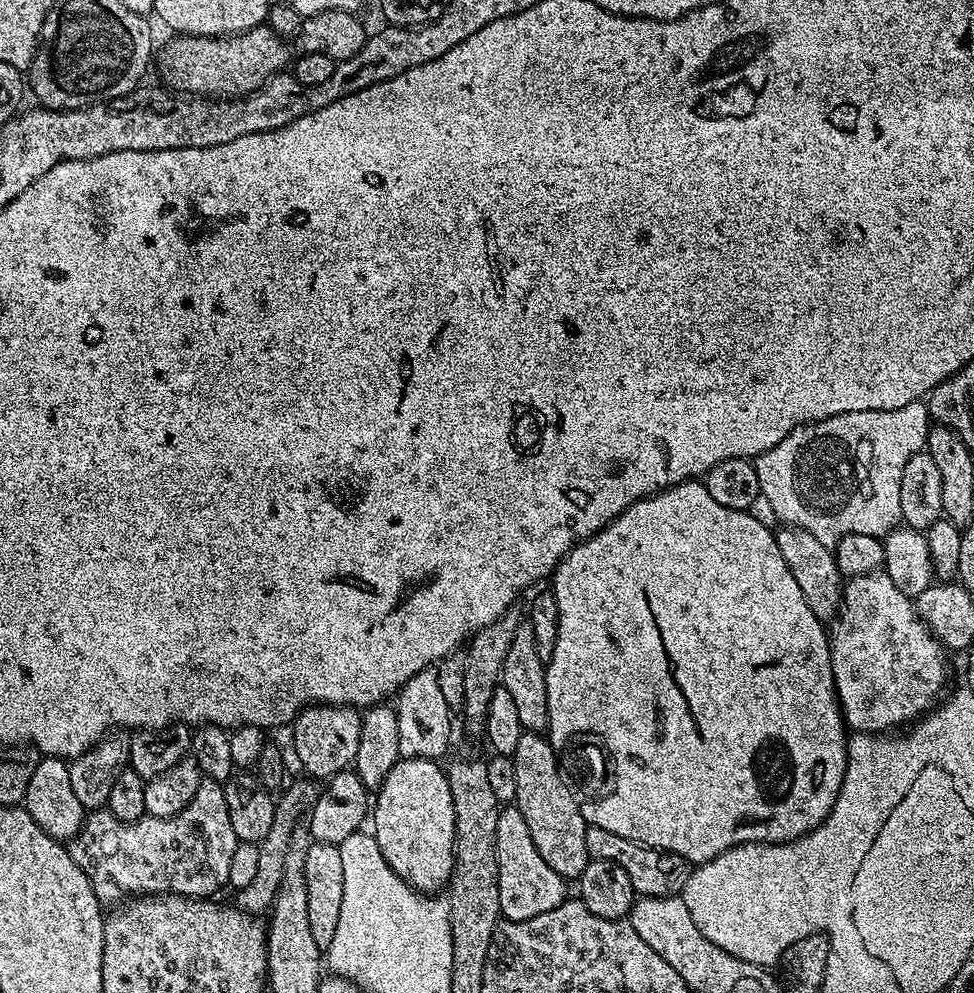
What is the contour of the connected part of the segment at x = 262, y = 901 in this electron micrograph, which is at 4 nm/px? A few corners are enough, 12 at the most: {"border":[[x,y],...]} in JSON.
{"border":[[315,779],[279,793],[259,843],[258,871],[235,907],[267,913],[276,899],[290,838],[320,797]]}

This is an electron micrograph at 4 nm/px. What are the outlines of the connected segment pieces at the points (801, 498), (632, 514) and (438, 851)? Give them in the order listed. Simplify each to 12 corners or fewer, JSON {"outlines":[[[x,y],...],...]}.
{"outlines":[[[924,400],[798,426],[755,457],[781,525],[901,523]],[[687,480],[550,577],[593,828],[699,866],[828,817],[825,621]],[[402,758],[370,812],[412,888],[452,879],[454,800],[435,760]]]}

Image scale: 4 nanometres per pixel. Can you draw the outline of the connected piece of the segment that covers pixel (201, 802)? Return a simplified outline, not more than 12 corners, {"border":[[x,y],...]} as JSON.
{"border":[[224,784],[127,824],[89,811],[70,858],[101,905],[215,897],[237,843]]}

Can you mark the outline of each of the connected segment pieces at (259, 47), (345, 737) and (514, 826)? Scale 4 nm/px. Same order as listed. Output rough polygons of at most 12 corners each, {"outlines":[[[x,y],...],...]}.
{"outlines":[[[269,26],[177,35],[159,53],[180,94],[235,98],[289,67]],[[309,704],[290,725],[309,777],[351,769],[362,715]],[[515,806],[498,814],[498,902],[522,922],[569,899]]]}

